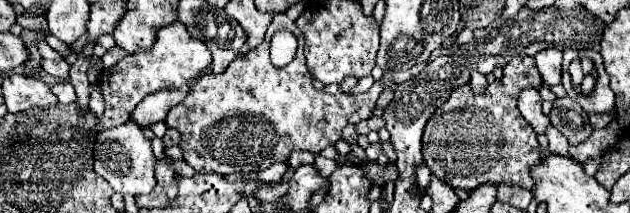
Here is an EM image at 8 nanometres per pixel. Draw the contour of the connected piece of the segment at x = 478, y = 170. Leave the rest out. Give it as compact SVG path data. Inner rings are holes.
M514 57L504 67L502 81L488 85L486 93L476 95L470 85L454 89L446 105L434 113L424 129L422 153L432 175L442 177L454 189L460 187L466 191L484 183L510 183L532 189L534 181L528 169L540 161L540 145L534 129L518 113L516 99L522 89L540 89L540 85L542 77L534 65L534 57Z

